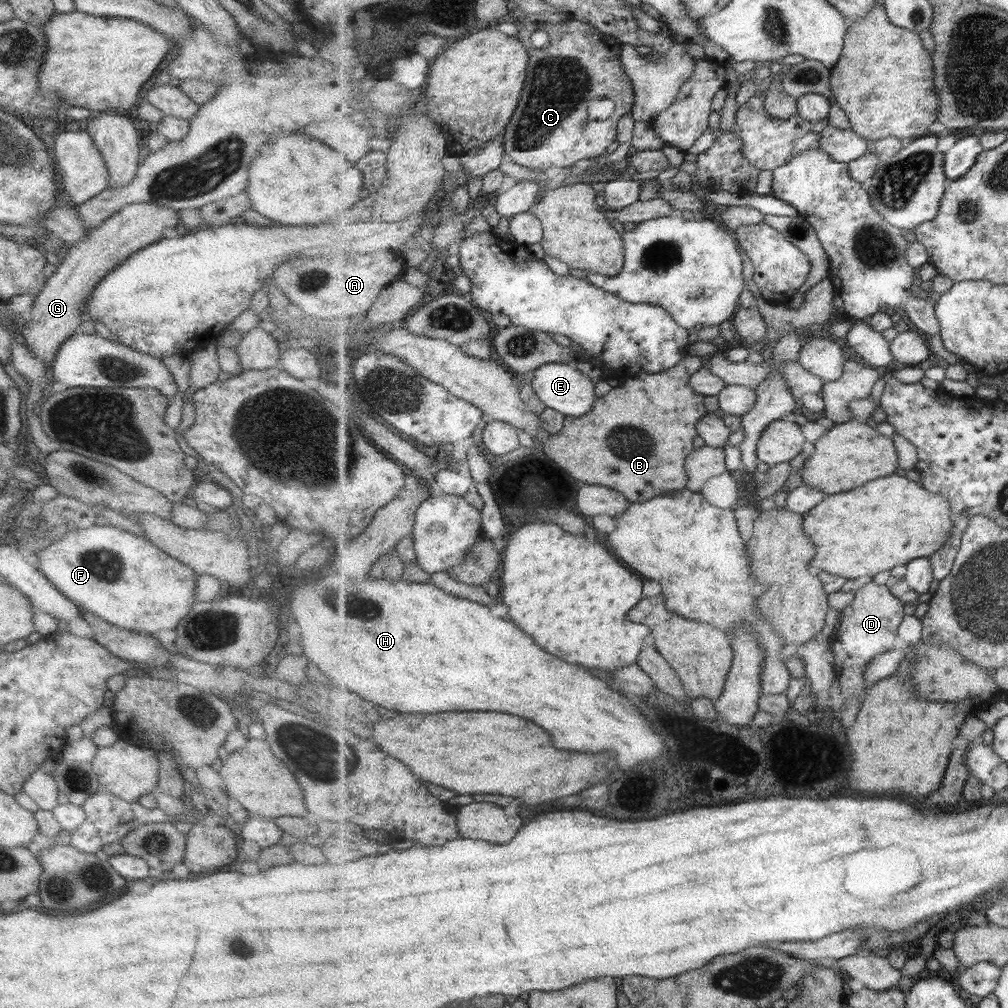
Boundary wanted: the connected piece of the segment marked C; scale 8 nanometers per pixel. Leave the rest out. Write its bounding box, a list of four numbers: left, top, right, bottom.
[505,16,635,170]

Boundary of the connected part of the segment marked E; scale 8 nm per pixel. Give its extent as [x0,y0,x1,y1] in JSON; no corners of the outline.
[531,363,598,417]

